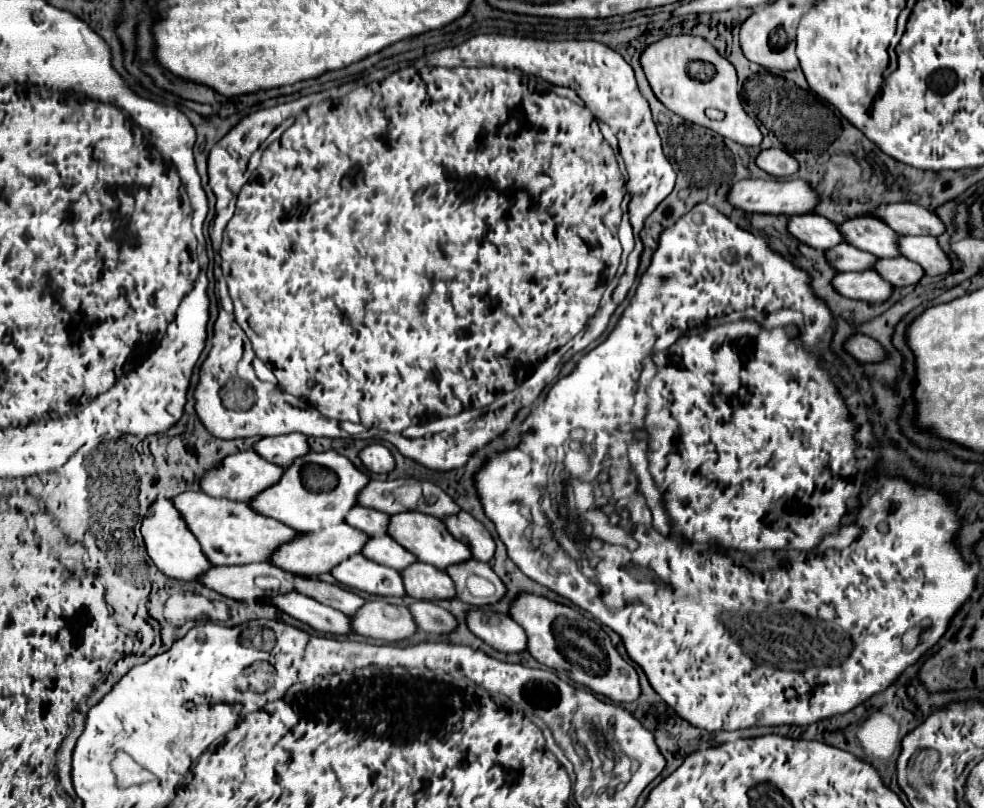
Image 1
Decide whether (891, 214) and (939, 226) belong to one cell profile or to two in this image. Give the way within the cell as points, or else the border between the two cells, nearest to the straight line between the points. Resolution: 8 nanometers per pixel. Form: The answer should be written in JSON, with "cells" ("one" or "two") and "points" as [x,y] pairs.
{"cells":"one","points":[[897,212]]}

